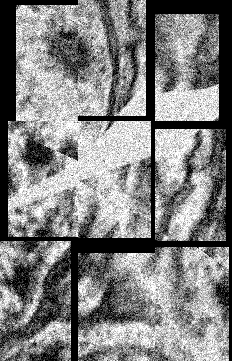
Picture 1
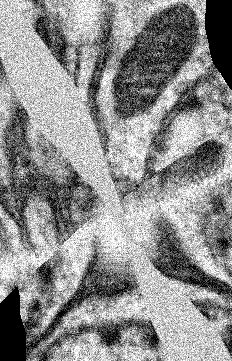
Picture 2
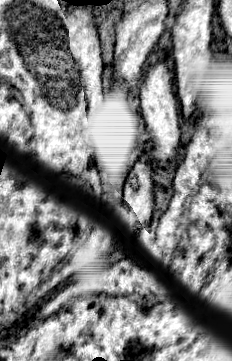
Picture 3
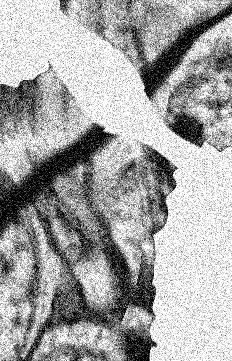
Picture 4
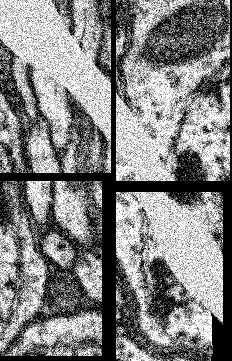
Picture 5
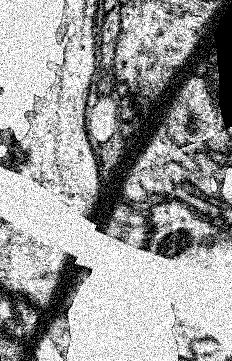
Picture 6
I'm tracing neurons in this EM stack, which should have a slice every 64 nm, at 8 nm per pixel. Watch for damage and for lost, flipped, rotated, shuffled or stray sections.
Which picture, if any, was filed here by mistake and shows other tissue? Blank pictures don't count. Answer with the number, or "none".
6

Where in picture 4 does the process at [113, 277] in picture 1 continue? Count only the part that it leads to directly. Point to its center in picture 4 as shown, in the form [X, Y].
[68, 240]

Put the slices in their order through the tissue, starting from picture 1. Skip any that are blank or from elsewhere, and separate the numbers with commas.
1, 5, 4, 2, 3

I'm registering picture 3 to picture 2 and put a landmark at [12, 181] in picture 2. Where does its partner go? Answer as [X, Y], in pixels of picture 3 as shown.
[152, 182]

